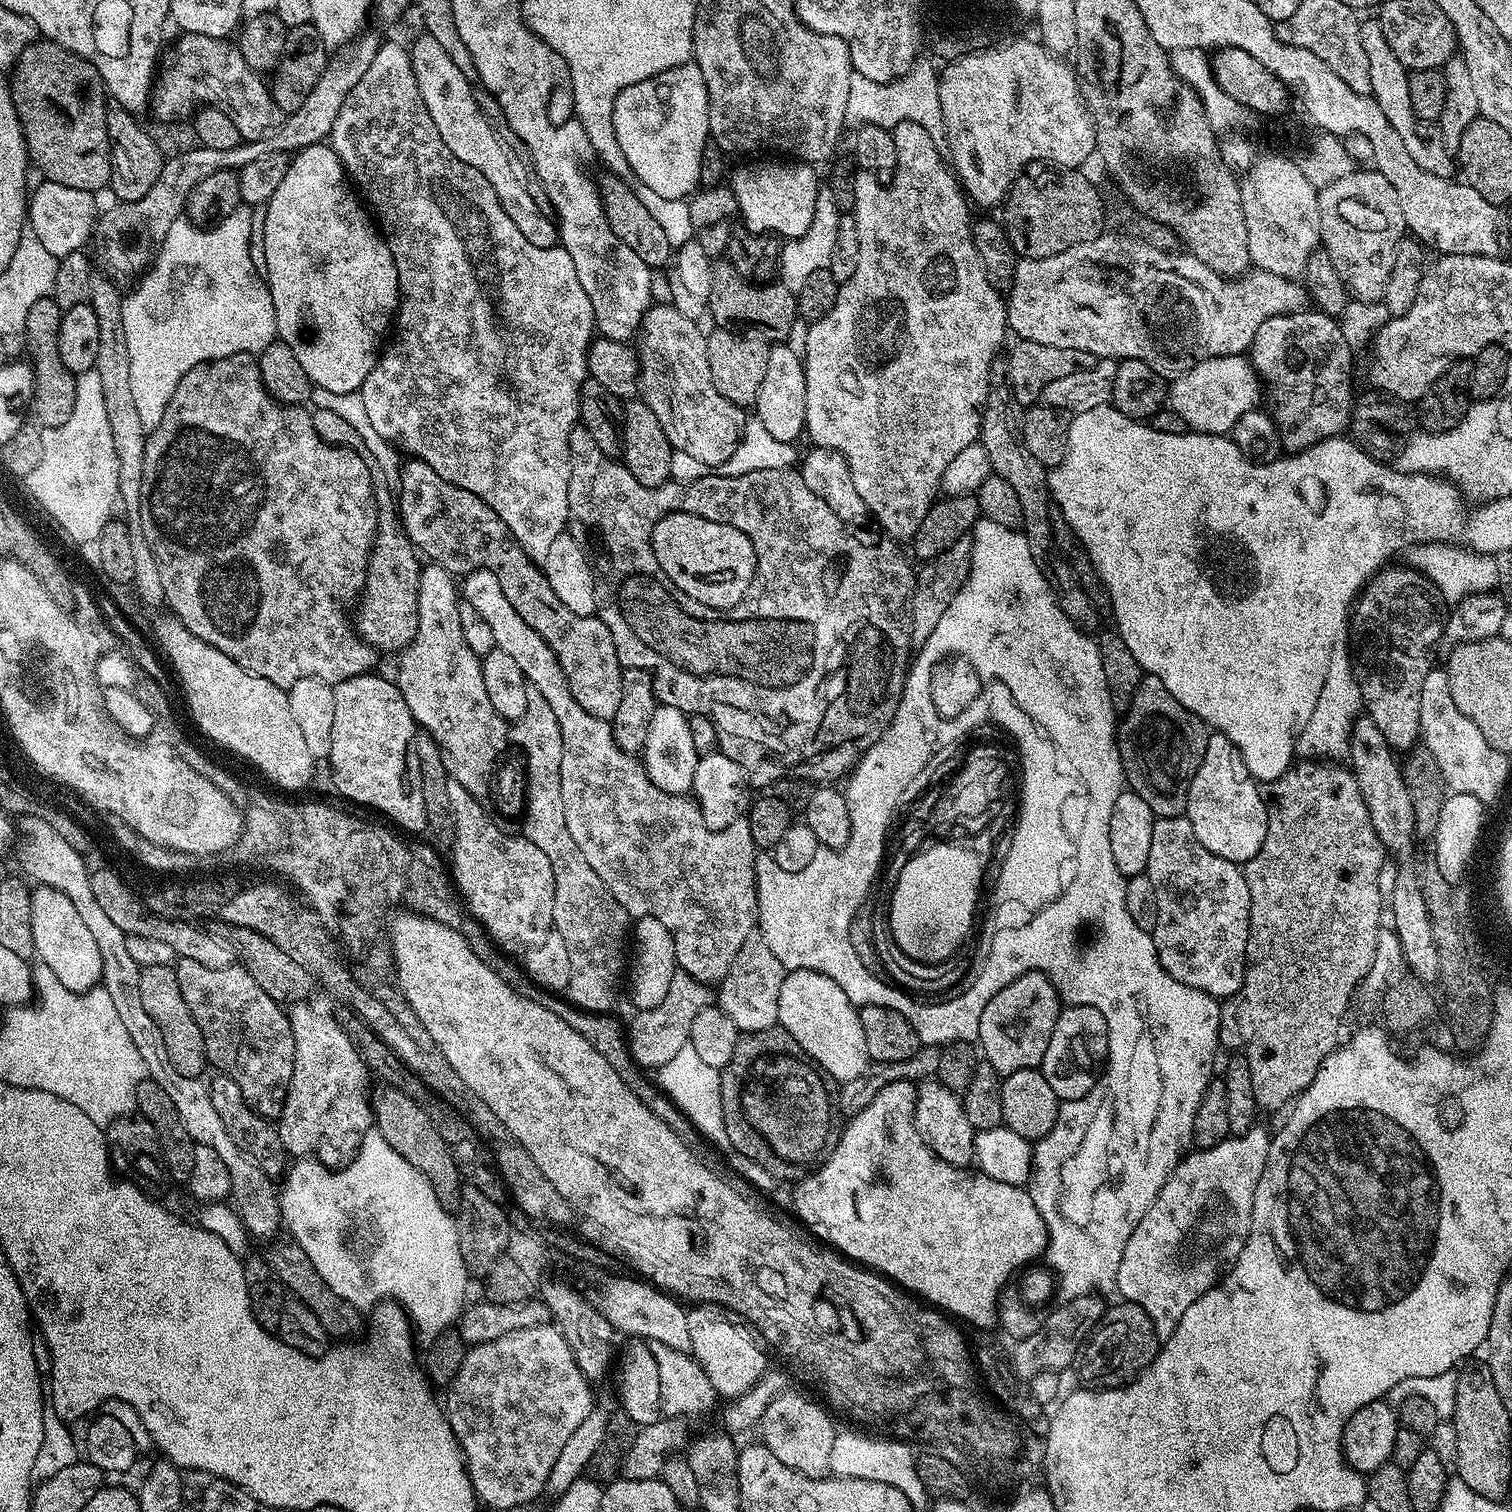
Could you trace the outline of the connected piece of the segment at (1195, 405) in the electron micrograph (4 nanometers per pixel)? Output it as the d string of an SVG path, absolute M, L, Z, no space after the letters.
M1247 355L1239 356L1215 356L1209 360L1198 362L1188 372L1175 377L1170 384L1170 408L1177 412L1188 423L1193 432L1205 432L1211 436L1222 436L1231 433L1234 422L1247 412L1257 411L1261 396L1262 381L1251 359Z

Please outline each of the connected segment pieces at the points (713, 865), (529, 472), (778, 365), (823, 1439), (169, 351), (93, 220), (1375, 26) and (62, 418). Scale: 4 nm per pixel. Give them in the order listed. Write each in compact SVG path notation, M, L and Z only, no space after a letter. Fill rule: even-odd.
M480 568L477 572L467 573L463 580L462 600L482 614L482 619L494 634L495 647L506 650L506 654L510 654L510 658L522 666L522 674L529 685L536 688L538 694L542 694L542 698L546 698L550 704L550 710L554 710L558 730L562 732L562 806L566 806L566 826L570 830L570 838L574 838L586 862L594 866L594 874L602 878L610 894L614 894L617 902L628 911L629 917L658 918L658 922L670 930L679 971L690 974L706 985L719 985L734 958L738 958L742 942L746 942L746 938L758 928L758 849L754 838L750 838L747 819L730 822L730 826L716 832L706 826L700 808L691 795L675 796L654 786L643 763L633 753L623 752L617 746L612 737L612 724L594 718L594 714L586 714L586 710L574 702L574 694L570 694L554 650L550 650L542 634L526 626L522 614L518 614L518 610L506 602L506 594L502 594L502 585L494 573L488 568Z
M381 43L377 47L374 62L370 62L370 70L362 74L358 86L354 86L346 102L342 102L338 118L334 118L330 143L343 162L351 183L370 205L392 252L400 283L400 307L396 309L394 317L392 341L390 336L386 347L379 353L376 365L372 367L370 374L366 374L366 382L362 382L359 391L370 423L384 440L401 453L408 452L404 454L426 462L426 466L438 470L438 474L442 474L446 482L462 490L470 490L470 494L482 498L482 502L486 502L486 506L490 506L490 510L494 510L494 514L502 518L504 527L519 542L522 550L526 550L528 557L542 562L550 551L554 538L558 538L558 534L562 534L568 524L570 434L577 427L580 418L580 387L589 377L588 348L592 345L596 332L594 306L590 306L590 298L586 298L586 290L582 290L582 282L578 282L578 270L574 270L574 261L559 246L543 248L532 245L520 233L518 226L510 222L510 214L502 210L502 202L498 202L498 194L494 194L490 182L486 182L486 178L482 178L482 174L478 174L474 166L466 166L466 162L450 154L446 142L442 142L442 134L438 134L426 110L426 102L422 102L422 94L418 94L412 58L405 45L403 48L400 44Z
M776 342L769 347L766 374L762 386L758 386L758 398L754 405L760 428L766 434L778 438L778 442L796 444L806 429L806 374L801 353L791 348L791 343Z
M792 1391L778 1394L778 1398L766 1406L766 1414L762 1414L758 1422L758 1432L764 1435L761 1436L762 1443L774 1454L774 1458L778 1458L778 1462L790 1466L790 1470L815 1480L825 1479L829 1475L830 1450L834 1447L837 1425L832 1425L829 1409L823 1403L815 1404L811 1395L803 1396Z
M233 214L227 216L211 226L200 227L192 223L187 218L181 218L174 222L174 226L170 226L170 231L166 234L166 242L162 242L162 246L158 250L156 259L152 261L152 267L139 277L136 289L132 293L125 295L122 304L122 321L123 329L126 330L127 346L142 346L148 356L148 366L146 370L152 374L156 372L156 376L152 376L152 380L156 380L154 388L148 386L148 390L152 392L168 392L171 396L178 386L178 382L182 380L190 370L194 370L194 366L198 366L203 360L217 360L218 358L226 358L230 354L242 354L250 352L259 354L266 350L266 346L270 345L272 340L277 339L276 335L276 319L274 318L274 302L270 298L270 290L268 289L267 279L258 271L258 264L252 261L252 220L248 216L240 216L241 214Z
M44 180L40 185L33 187L30 192L28 202L28 219L31 235L38 238L38 242L42 242L42 246L46 246L46 250L50 250L50 254L54 254L57 258L66 254L74 254L81 251L85 246L84 243L94 236L94 229L98 223L98 208L96 212L97 197L86 190L74 190L74 186L62 186L53 180Z
M1372 18L1368 21L1365 19L1360 26L1360 37L1362 38L1362 50L1366 50L1366 60L1370 62L1370 86L1372 87L1370 95L1382 108L1382 114L1386 114L1386 122L1390 122L1390 126L1398 130L1398 135L1402 137L1402 143L1406 145L1410 158L1414 158L1414 162L1418 162L1418 166L1422 166L1426 174L1438 174L1438 178L1451 177L1454 172L1454 156L1453 153L1448 152L1440 129L1435 123L1419 120L1411 107L1400 108L1402 77L1406 70L1402 62L1394 58L1394 50L1390 50L1386 38L1382 38L1379 19Z
M38 298L38 302L30 306L30 314L26 314L26 326L22 333L32 371L36 373L36 388L32 392L30 412L37 416L35 419L45 428L65 425L75 406L74 373L66 370L60 354L52 356L52 352L58 352L58 348L52 348L52 344L40 344L40 348L36 348L36 340L58 340L58 326L63 317L64 313L55 298Z

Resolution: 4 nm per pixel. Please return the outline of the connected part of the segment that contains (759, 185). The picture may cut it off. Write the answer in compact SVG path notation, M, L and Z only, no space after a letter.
M768 160L765 164L748 164L733 174L730 191L732 198L736 200L736 212L739 218L741 216L744 219L741 220L743 227L749 232L795 238L810 230L810 221L814 218L814 202L818 202L822 184L821 181L816 181L817 169L813 165L803 162L788 163L792 164L783 164L780 160Z

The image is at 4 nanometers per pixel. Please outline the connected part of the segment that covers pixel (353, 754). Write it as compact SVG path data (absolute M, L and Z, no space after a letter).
M377 674L346 678L334 687L334 731L330 734L330 754L326 761L332 767L332 784L348 800L377 808L393 820L397 829L408 834L420 834L426 829L426 810L422 798L422 778L410 767L413 755L412 741L416 739L418 725L402 698L400 688L391 679Z

